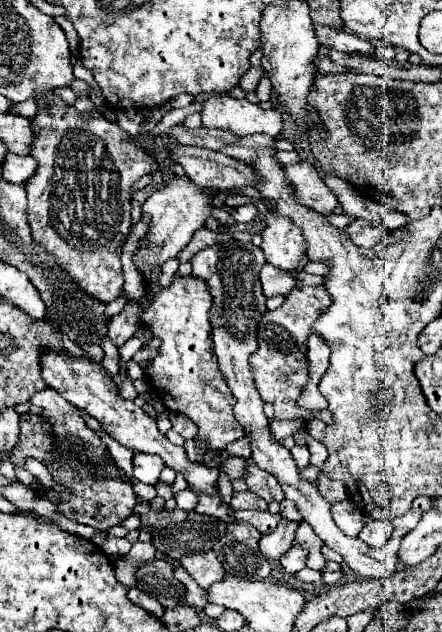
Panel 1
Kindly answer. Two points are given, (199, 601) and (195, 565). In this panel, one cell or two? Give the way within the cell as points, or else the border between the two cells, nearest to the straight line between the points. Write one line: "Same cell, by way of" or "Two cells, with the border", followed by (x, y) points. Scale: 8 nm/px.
Two cells, with the border (178, 563), (181, 564), (181, 566), (194, 578), (194, 581), (196, 581), (196, 583), (202, 589), (204, 589), (204, 591), (207, 592)

